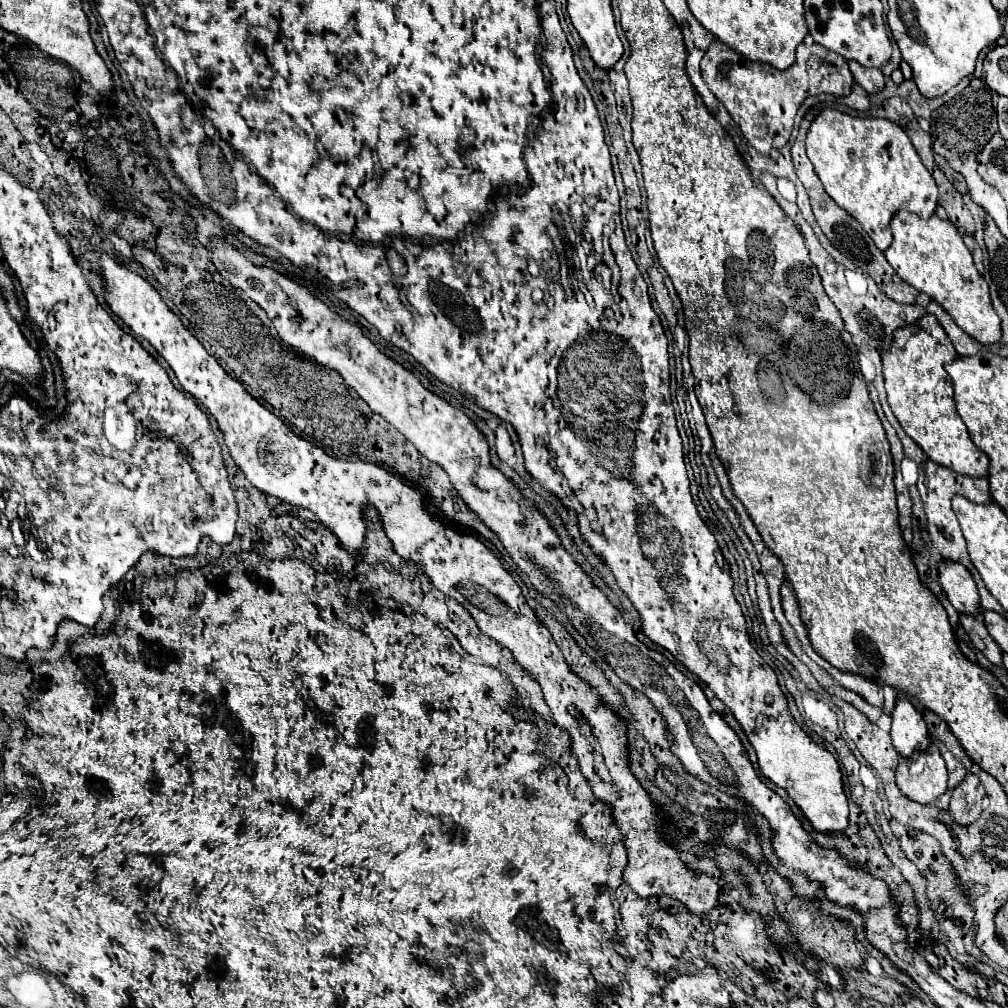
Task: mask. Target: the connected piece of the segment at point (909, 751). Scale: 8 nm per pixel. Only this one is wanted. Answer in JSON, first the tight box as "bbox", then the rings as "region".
{"bbox":[891,693,929,757],"region":[[[899,693],[895,699],[891,739],[895,749],[903,757],[911,757],[915,751],[923,751],[929,745],[929,733],[923,721],[923,713],[903,693]]]}

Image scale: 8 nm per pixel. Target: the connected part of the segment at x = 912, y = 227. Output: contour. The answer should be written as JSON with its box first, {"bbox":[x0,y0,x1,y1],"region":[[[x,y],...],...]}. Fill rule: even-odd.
{"bbox":[885,211,1001,345],"region":[[[899,211],[891,221],[891,231],[893,243],[885,251],[885,257],[897,275],[901,275],[903,281],[913,285],[917,291],[927,293],[933,301],[937,301],[951,315],[951,319],[979,343],[991,345],[999,341],[1001,319],[993,309],[989,285],[977,271],[973,257],[955,225],[949,219],[939,219],[939,215],[931,215],[923,221],[915,213]]]}

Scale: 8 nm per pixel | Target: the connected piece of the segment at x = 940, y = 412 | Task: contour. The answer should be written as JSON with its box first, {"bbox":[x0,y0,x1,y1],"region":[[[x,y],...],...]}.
{"bbox":[881,315,989,477],"region":[[[923,315],[917,323],[897,329],[893,347],[885,351],[881,359],[887,401],[905,433],[933,463],[943,465],[959,475],[985,477],[989,457],[971,441],[967,427],[955,409],[953,383],[943,369],[945,363],[957,359],[957,351],[939,321],[933,315]]]}

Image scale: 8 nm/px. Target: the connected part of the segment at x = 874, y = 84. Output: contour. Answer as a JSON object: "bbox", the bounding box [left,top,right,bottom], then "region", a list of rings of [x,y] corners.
{"bbox":[849,61,885,93],"region":[[[849,61],[849,67],[851,67],[851,73],[855,77],[855,81],[867,91],[867,93],[879,93],[883,91],[885,87],[885,77],[879,69],[869,69],[869,67],[863,67],[861,63],[857,61]]]}

